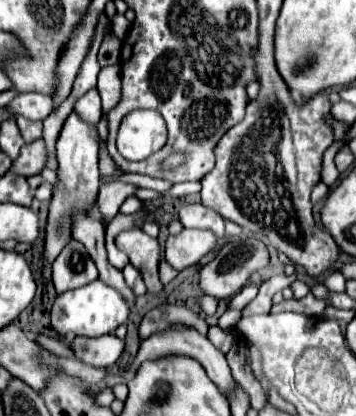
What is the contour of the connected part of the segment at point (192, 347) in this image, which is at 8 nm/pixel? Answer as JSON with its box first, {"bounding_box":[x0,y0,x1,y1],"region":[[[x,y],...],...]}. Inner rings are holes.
{"bounding_box":[131,329,235,397],"region":[[[165,329],[163,333],[151,335],[149,339],[141,341],[141,347],[139,347],[139,353],[137,353],[137,357],[135,357],[133,365],[131,365],[131,371],[139,369],[139,365],[141,365],[143,361],[159,359],[159,357],[167,357],[167,355],[187,355],[187,357],[197,359],[197,361],[205,367],[209,379],[219,387],[219,391],[221,391],[225,397],[235,391],[235,381],[233,381],[233,377],[231,377],[231,371],[229,371],[229,365],[227,365],[225,355],[223,355],[219,349],[215,349],[213,343],[211,343],[207,337],[203,337],[197,329],[187,329],[187,331],[183,331],[183,333],[177,333],[177,331],[173,331],[173,329]]]}

